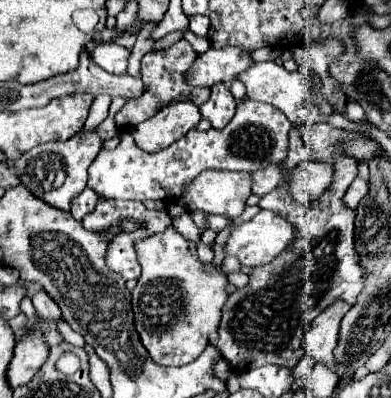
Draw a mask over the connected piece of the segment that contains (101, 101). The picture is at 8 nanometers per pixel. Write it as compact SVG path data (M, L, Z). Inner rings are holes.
M99 95L94 99L90 108L89 116L83 127L84 131L95 129L106 119L109 113L111 100L111 97L108 95Z

